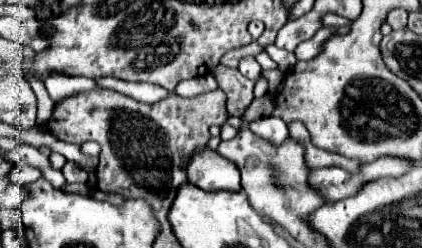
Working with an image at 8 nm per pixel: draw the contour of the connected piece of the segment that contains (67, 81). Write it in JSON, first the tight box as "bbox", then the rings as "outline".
{"bbox":[45,74,99,104],"outline":[[[53,74],[53,76],[49,76],[45,80],[45,88],[47,88],[51,100],[55,104],[59,104],[67,96],[75,96],[79,92],[91,92],[91,90],[99,88],[99,84],[95,80],[89,80],[89,78],[83,78],[83,76],[61,76],[61,74]]]}

